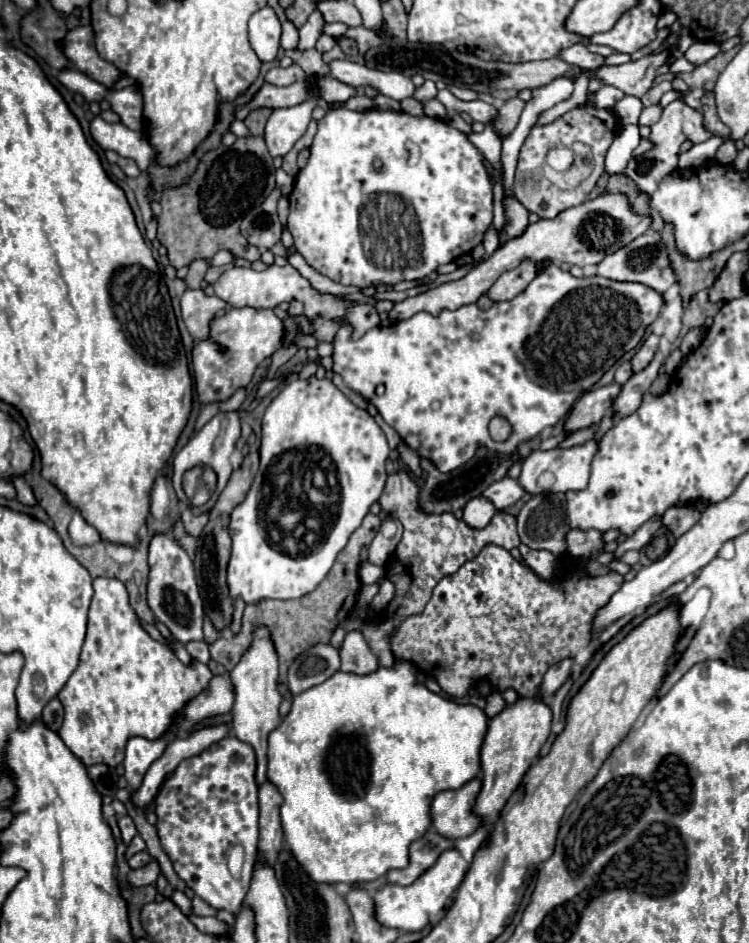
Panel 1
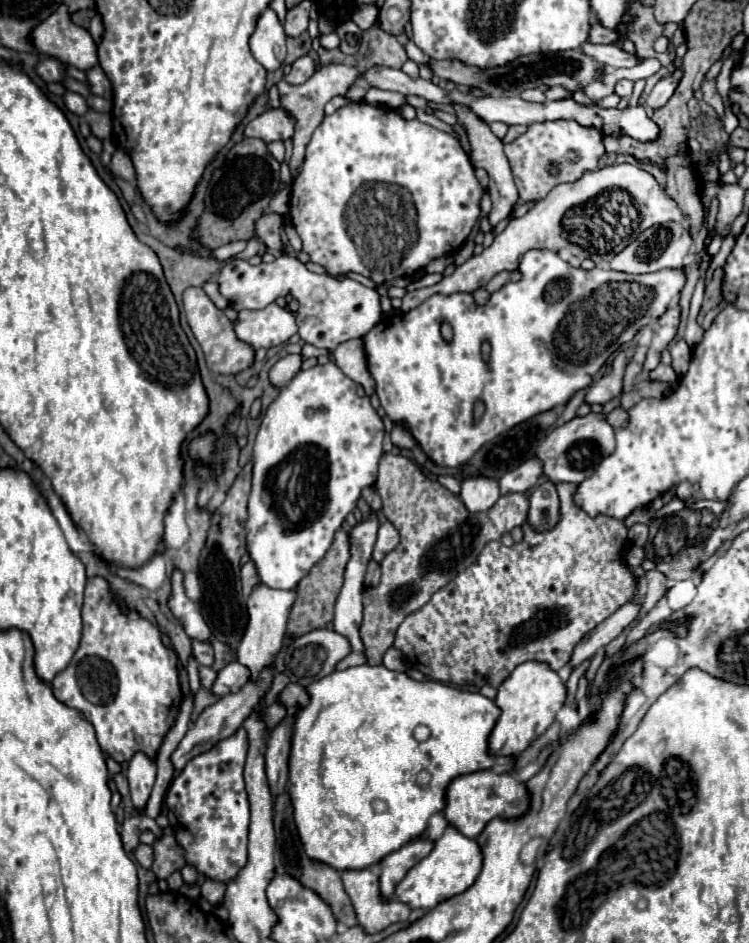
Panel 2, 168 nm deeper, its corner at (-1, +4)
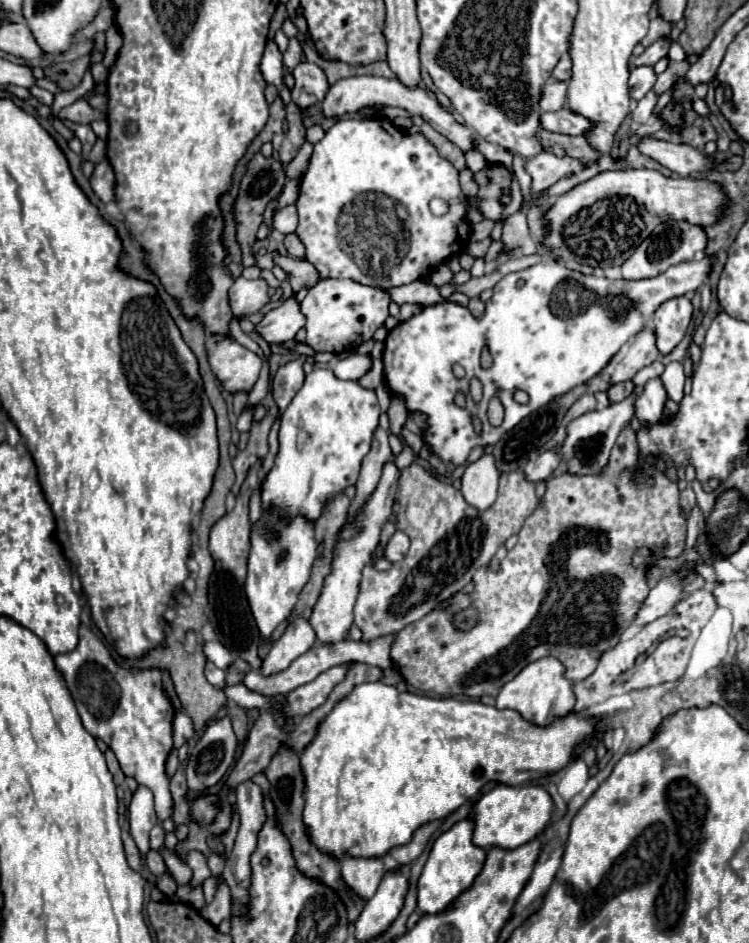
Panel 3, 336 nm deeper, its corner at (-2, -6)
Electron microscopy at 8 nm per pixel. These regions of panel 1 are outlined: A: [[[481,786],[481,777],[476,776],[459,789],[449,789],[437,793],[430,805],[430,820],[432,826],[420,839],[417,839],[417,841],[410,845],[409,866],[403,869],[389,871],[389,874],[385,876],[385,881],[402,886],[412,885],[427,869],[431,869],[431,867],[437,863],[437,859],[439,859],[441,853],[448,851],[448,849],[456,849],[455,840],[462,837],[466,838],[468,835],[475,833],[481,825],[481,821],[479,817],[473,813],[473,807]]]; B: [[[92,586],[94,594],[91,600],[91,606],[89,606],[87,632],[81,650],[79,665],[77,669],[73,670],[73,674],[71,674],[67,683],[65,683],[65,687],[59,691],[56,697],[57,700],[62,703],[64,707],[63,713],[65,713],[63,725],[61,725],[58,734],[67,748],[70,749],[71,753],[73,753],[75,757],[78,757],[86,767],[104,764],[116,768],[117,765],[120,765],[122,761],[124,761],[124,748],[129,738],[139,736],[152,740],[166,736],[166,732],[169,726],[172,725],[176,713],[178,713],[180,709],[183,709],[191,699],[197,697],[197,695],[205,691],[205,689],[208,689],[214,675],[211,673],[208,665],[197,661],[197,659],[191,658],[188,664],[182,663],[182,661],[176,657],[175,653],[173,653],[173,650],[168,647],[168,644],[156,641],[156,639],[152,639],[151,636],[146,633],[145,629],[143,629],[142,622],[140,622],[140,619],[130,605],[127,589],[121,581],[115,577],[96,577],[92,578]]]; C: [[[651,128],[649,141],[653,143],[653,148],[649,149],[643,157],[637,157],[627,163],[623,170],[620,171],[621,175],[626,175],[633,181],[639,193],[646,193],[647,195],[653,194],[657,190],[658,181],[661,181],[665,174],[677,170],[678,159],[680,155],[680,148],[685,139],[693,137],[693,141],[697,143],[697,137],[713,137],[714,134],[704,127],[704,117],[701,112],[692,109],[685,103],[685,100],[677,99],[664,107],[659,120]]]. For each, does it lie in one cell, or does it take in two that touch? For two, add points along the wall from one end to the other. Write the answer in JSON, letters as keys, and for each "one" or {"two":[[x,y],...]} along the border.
{"A":{"two":[[431,827],[443,834],[454,840]]},"B":"one","C":"one"}

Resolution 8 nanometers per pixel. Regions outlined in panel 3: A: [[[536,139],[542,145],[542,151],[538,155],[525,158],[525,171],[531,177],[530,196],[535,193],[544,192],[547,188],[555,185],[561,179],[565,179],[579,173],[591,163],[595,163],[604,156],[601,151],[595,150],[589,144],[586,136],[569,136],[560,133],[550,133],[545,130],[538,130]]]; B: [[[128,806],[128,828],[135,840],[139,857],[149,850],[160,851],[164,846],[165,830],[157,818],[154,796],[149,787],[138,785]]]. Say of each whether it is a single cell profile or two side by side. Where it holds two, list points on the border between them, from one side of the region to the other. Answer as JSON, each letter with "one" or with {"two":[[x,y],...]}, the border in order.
{"A":{"two":[[542,148],[544,147],[559,155],[568,154],[582,158],[589,164]]},"B":{"two":[[159,823],[149,832],[148,845],[150,849]]}}

